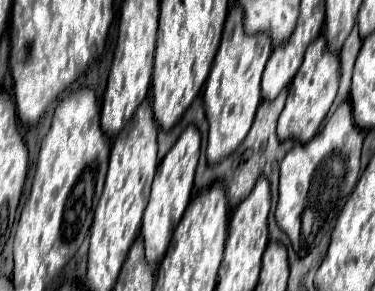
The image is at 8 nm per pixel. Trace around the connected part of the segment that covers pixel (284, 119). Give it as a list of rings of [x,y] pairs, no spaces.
[[[319,35],[309,45],[303,65],[299,67],[295,79],[289,85],[287,103],[285,103],[285,109],[283,109],[283,113],[279,117],[279,125],[277,125],[279,139],[281,141],[293,139],[297,143],[311,141],[317,135],[321,121],[325,119],[325,115],[337,95],[337,87],[339,87],[339,57],[335,53],[329,53],[325,35]]]

